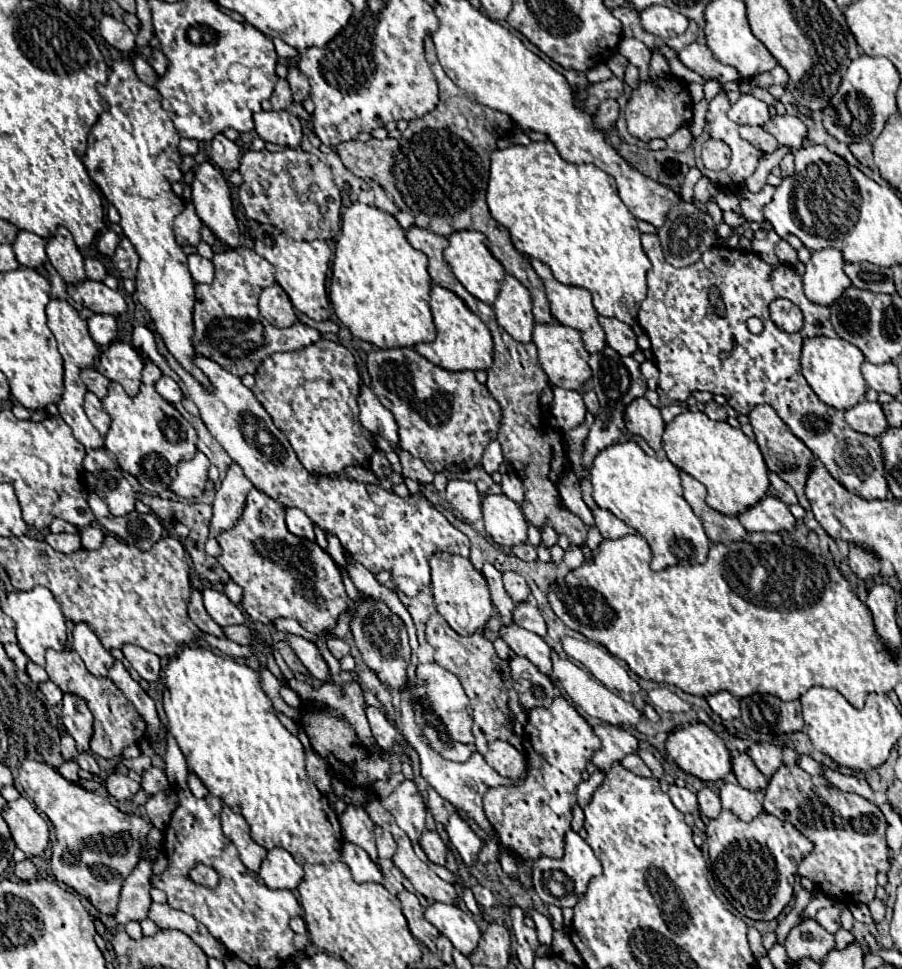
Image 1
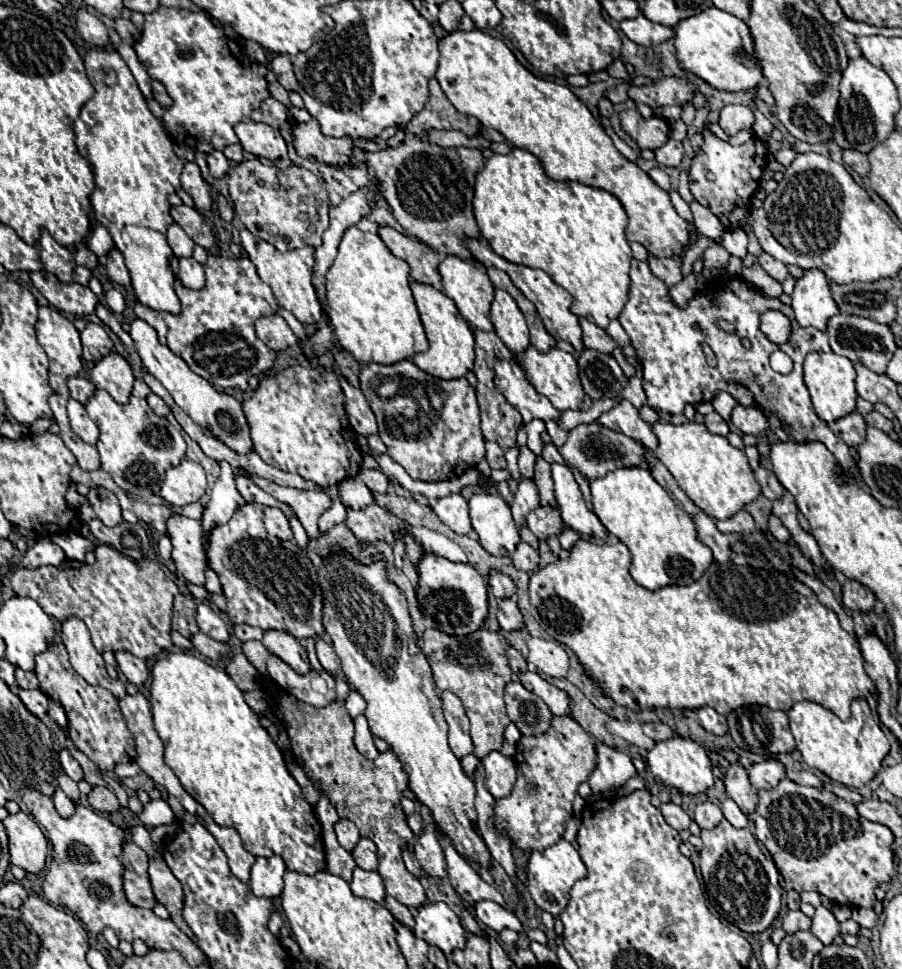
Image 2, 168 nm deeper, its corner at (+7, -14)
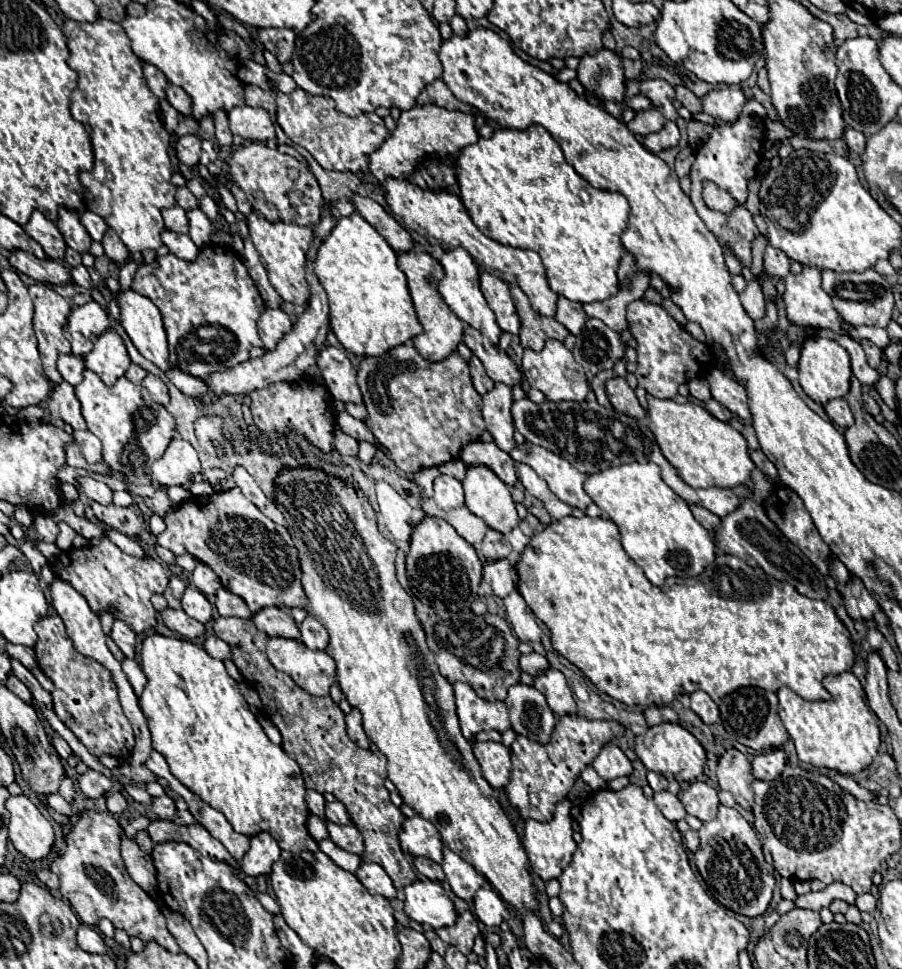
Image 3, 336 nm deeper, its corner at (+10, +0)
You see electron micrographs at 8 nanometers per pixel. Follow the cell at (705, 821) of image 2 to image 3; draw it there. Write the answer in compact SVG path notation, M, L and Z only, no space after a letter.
M693 782L687 790L679 792L679 800L683 802L687 814L703 822L713 820L717 814L717 806L719 806L717 790L705 782Z

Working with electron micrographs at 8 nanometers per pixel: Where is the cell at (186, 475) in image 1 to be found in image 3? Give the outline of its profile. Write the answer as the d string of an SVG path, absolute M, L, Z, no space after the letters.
M173 436L165 454L151 466L151 478L165 486L181 486L201 472L195 448L181 436Z

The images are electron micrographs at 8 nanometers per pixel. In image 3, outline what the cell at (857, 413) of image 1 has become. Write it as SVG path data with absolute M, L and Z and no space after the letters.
M835 398L835 400L827 402L823 408L825 408L827 416L829 416L837 426L841 426L841 428L849 428L849 426L855 422L845 398Z

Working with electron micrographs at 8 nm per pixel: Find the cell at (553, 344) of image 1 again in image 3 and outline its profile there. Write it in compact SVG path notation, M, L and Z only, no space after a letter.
M547 340L545 348L541 352L525 350L523 370L525 370L525 376L529 380L529 386L541 390L547 396L547 400L553 400L553 402L561 402L561 400L583 402L587 392L589 392L589 382L585 378L585 370L575 362L573 352L567 350L557 340Z

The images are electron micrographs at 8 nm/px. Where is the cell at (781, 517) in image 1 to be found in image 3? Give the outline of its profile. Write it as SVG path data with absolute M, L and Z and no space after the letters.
M527 396L513 402L511 406L515 430L523 434L523 438L529 444L541 446L551 450L553 454L565 458L571 466L575 466L583 474L595 474L595 470L605 470L611 466L619 466L625 462L653 462L661 468L663 480L679 494L685 502L703 506L717 514L719 518L725 518L739 506L739 498L729 488L691 488L683 478L677 474L677 470L667 462L667 458L661 454L653 432L649 430L645 420L635 420L631 416L619 414L613 408L599 406L597 402L541 402L535 404Z

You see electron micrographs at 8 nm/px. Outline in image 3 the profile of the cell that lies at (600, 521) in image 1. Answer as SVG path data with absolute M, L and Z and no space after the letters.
M521 444L519 448L513 448L511 458L515 462L523 462L531 466L547 484L549 490L571 508L587 508L591 504L591 498L583 490L585 474L575 470L567 460L559 458L557 454L551 454L549 450L543 450L541 446Z

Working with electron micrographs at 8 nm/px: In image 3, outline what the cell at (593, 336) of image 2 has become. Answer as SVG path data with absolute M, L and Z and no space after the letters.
M559 296L557 300L557 312L555 312L555 320L561 322L573 336L577 336L587 320L587 314L583 312L579 302L571 302L563 296Z

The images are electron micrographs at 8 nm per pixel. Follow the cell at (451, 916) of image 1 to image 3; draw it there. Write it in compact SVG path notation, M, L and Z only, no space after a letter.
M417 880L403 888L405 892L405 912L419 924L429 924L435 930L443 926L453 926L457 920L455 906L445 894L441 884L431 880Z

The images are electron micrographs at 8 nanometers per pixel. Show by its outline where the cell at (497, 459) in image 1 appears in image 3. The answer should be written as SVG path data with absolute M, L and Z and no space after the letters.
M495 382L493 390L483 394L483 420L487 424L487 430L493 434L495 444L507 452L517 446L513 440L515 428L509 412L511 404L513 404L513 388L503 382Z

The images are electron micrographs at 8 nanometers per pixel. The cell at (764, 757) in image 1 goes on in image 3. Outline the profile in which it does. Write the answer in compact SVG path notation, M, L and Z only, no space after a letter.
M783 748L765 750L753 758L751 766L753 766L753 776L757 780L775 780L787 766L787 754L783 752Z

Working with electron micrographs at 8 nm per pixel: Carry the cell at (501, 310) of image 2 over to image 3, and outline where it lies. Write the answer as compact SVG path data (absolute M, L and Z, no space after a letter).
M481 272L479 284L481 284L481 292L483 292L489 308L497 316L501 330L509 332L509 334L519 334L521 322L519 322L519 316L515 312L515 304L513 304L513 298L509 294L507 282L503 282L501 278L497 278L489 272Z

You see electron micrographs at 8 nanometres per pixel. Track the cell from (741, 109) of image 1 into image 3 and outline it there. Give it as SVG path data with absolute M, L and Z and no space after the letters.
M721 88L721 90L707 92L703 96L703 112L721 122L735 122L741 114L741 108L745 106L745 102L747 102L747 98L741 90Z

